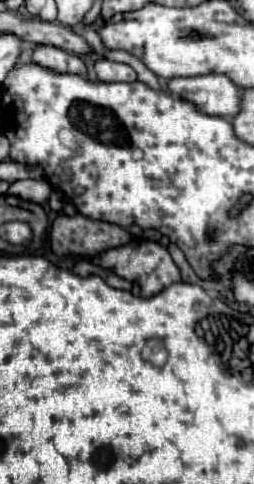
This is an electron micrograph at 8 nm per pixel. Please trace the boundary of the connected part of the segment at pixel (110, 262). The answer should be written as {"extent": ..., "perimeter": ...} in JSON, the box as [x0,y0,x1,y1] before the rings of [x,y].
{"extent":[91,241,181,297],"perimeter":[[[131,241],[131,243],[123,245],[123,247],[103,251],[99,255],[95,255],[91,261],[95,265],[103,267],[103,269],[109,269],[109,271],[117,273],[119,277],[123,277],[123,279],[127,279],[131,283],[137,283],[141,287],[141,297],[157,295],[159,291],[167,289],[169,285],[181,281],[179,269],[173,263],[169,251],[165,247],[161,247],[159,243],[155,243],[155,241]]]}

